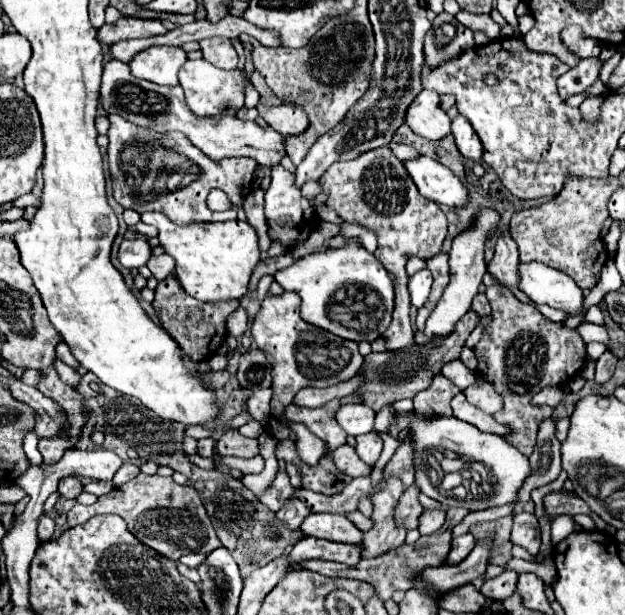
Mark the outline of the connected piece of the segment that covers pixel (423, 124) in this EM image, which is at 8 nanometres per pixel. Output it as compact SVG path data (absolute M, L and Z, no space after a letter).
M424 90L416 96L412 108L408 108L406 124L414 130L414 134L420 134L432 142L450 134L450 118L440 108L440 96L432 90Z

